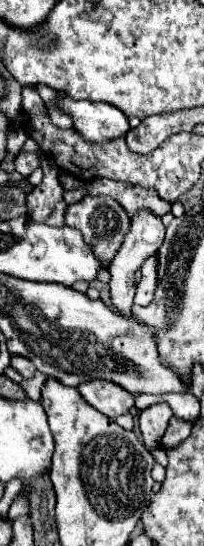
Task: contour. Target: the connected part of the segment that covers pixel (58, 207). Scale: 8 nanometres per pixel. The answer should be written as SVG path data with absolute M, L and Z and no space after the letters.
M45 157L43 159L43 181L27 193L27 215L29 219L53 227L65 225L67 203L63 201L63 187L59 185L59 167Z

